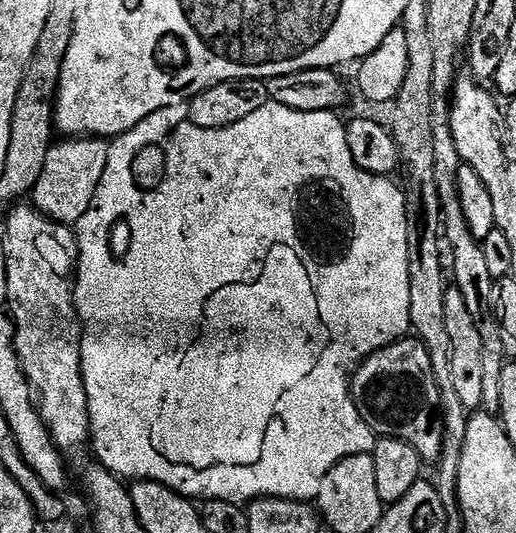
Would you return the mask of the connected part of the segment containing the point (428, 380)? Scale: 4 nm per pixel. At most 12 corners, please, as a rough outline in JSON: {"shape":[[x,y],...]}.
{"shape":[[427,346],[370,355],[351,395],[376,436],[443,457],[443,396]]}

